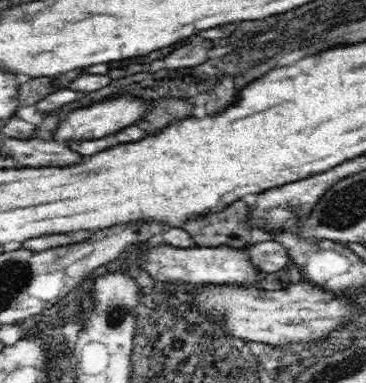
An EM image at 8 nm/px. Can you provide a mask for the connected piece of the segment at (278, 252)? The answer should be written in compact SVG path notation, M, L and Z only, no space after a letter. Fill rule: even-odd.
M275 239L251 245L248 254L254 267L265 273L275 273L291 263L289 250Z

